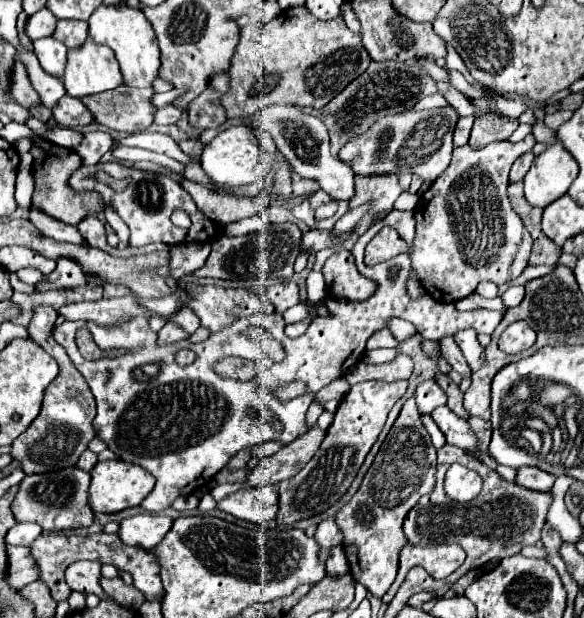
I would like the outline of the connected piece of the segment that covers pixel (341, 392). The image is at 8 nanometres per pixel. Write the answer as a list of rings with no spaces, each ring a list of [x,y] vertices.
[[[340,377],[340,379],[328,383],[328,387],[320,389],[314,399],[318,399],[320,403],[326,403],[328,399],[342,399],[342,397],[348,393],[348,389],[350,389],[350,385],[346,383],[344,377]]]

